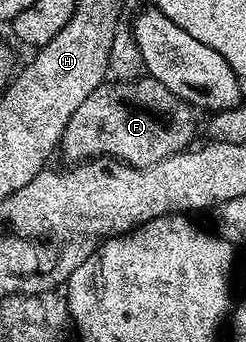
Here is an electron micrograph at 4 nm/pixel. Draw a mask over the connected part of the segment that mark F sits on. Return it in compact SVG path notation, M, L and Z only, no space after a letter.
M143 75L135 80L117 80L112 84L98 86L86 99L86 103L82 103L82 107L70 115L70 123L66 123L66 131L62 131L58 146L59 156L64 156L68 163L83 163L89 159L105 157L123 161L125 165L153 165L171 153L183 153L193 144L197 110L168 90L158 79Z

